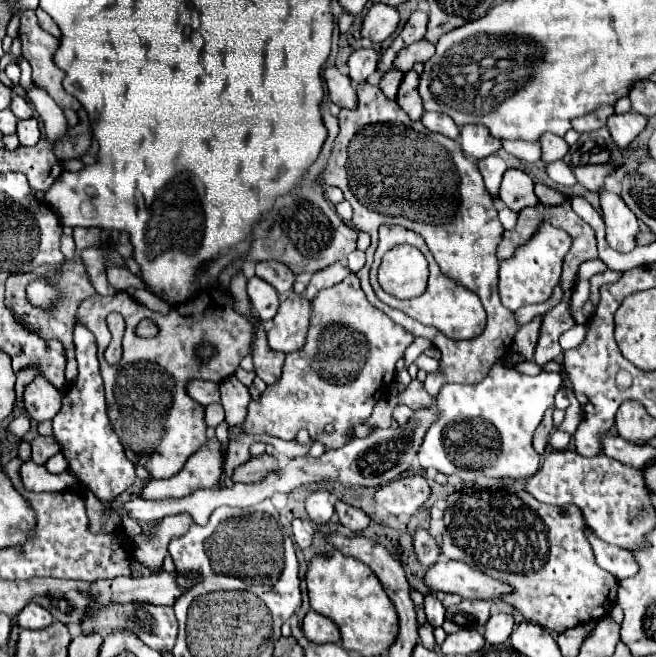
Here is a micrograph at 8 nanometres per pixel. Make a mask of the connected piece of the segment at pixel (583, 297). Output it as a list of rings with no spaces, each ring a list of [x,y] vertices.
[[[578,280],[570,301],[570,311],[576,324],[585,324],[586,317],[583,313],[583,306],[590,296],[590,283],[587,280]]]

